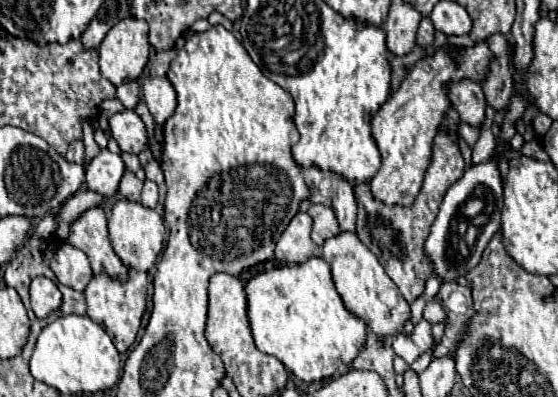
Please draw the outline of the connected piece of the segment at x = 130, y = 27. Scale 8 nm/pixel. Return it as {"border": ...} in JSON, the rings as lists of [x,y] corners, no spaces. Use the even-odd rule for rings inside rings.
{"border":[[[127,17],[123,21],[119,21],[107,35],[105,41],[99,45],[99,67],[101,67],[101,75],[105,79],[109,79],[113,85],[121,85],[125,81],[133,81],[137,79],[145,65],[147,65],[147,57],[149,57],[149,41],[147,41],[147,23],[141,19],[133,19]]]}

